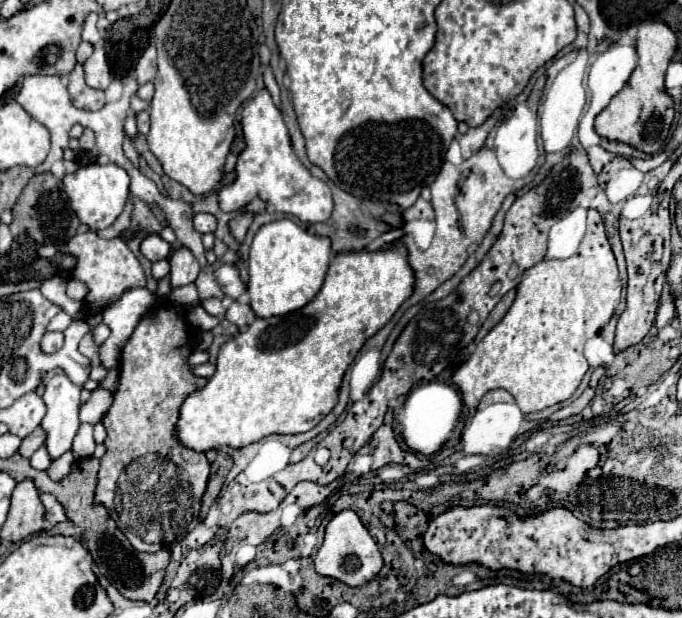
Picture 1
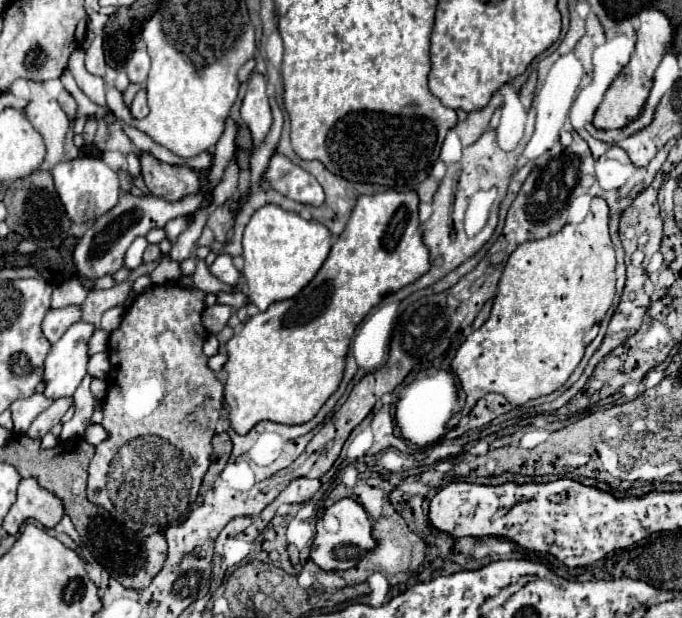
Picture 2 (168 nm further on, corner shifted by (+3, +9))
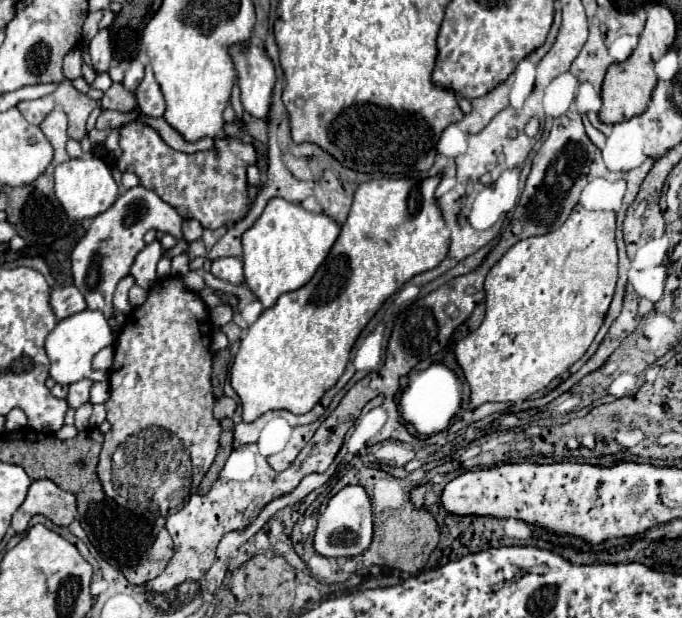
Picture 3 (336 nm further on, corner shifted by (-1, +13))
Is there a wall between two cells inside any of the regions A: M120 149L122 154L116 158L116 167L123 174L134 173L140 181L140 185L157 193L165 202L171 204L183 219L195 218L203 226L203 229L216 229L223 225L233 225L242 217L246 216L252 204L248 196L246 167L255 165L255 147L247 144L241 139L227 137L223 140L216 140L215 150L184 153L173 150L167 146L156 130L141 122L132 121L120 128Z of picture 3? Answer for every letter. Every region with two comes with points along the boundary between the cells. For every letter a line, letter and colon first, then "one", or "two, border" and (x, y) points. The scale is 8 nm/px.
A: one

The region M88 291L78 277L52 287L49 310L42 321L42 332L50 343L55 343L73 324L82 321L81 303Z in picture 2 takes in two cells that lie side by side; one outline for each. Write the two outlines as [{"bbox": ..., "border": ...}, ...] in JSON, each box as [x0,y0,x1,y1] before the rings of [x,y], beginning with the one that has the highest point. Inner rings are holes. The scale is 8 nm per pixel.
[{"bbox":[50,277,88,308],"border":[[[78,277],[70,278],[52,287],[50,307],[64,308],[72,304],[80,305],[87,298],[88,291],[81,285]]]},{"bbox":[42,304,82,343],"border":[[[72,304],[64,308],[52,308],[45,313],[42,332],[50,343],[55,343],[73,324],[82,321],[81,305]]]}]

